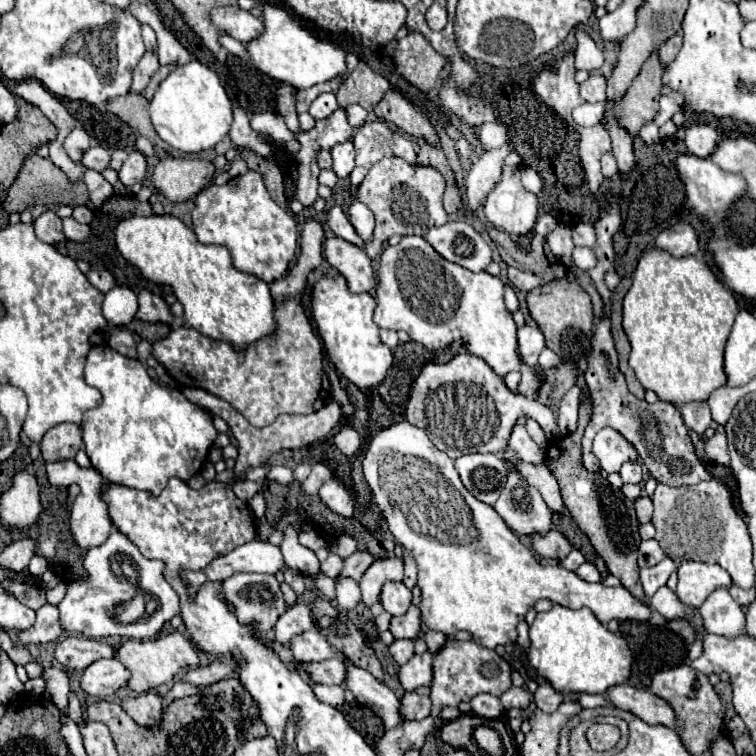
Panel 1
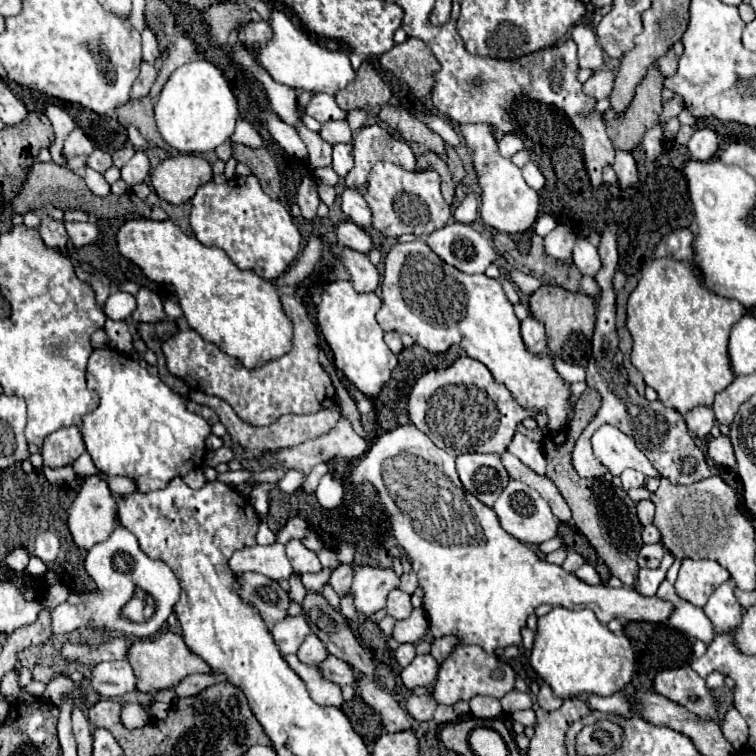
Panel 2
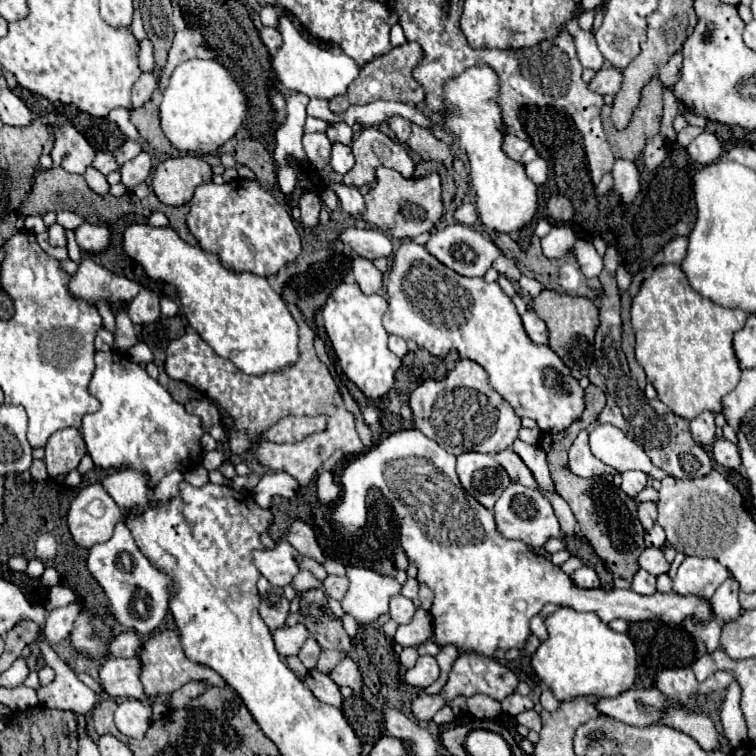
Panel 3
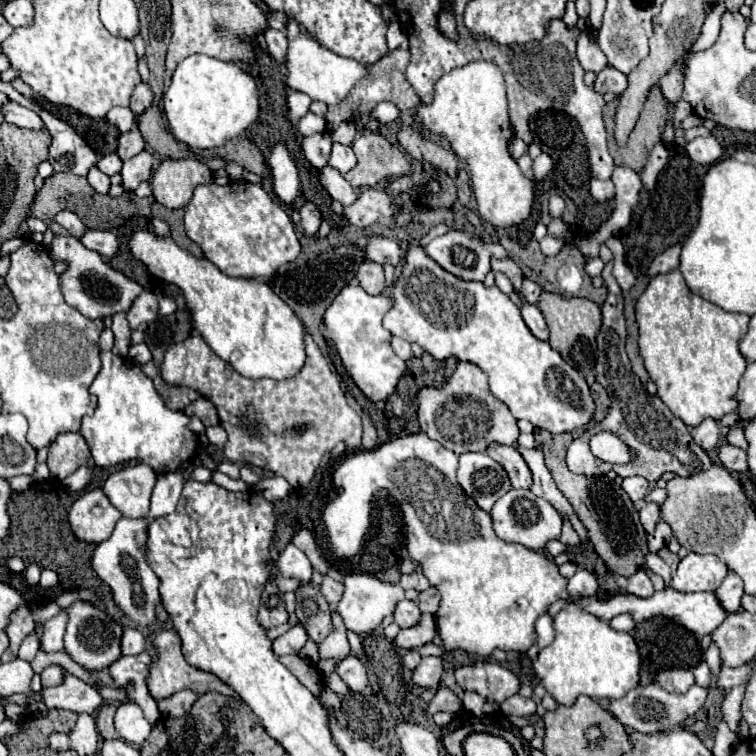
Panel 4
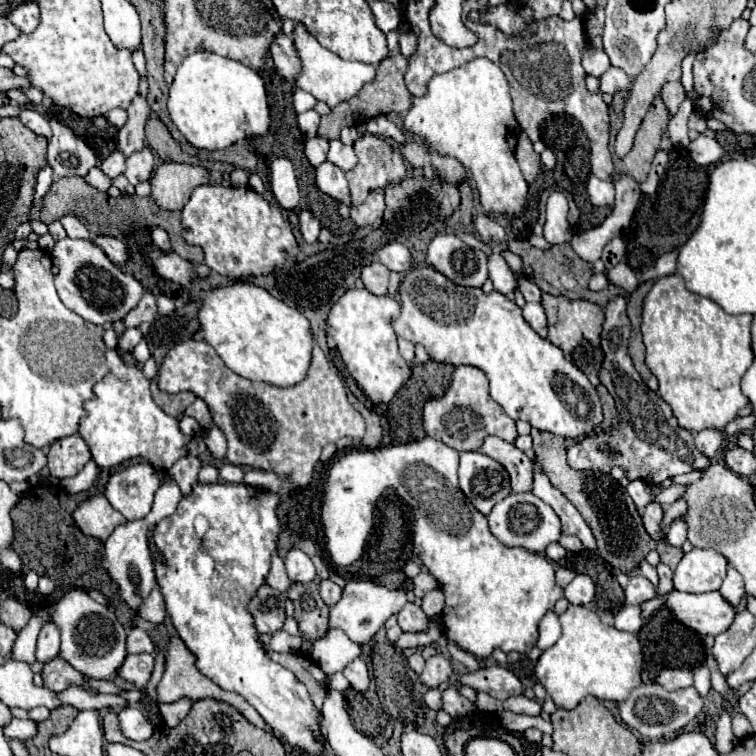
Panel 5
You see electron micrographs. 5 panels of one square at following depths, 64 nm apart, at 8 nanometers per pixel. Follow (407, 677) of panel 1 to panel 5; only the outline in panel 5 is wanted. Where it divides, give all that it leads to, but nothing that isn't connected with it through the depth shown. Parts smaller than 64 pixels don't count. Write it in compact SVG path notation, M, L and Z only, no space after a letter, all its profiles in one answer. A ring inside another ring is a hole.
M434 654L430 660L426 660L426 668L420 674L420 680L430 688L438 688L440 684L448 682L450 676L452 676L450 660L442 654Z

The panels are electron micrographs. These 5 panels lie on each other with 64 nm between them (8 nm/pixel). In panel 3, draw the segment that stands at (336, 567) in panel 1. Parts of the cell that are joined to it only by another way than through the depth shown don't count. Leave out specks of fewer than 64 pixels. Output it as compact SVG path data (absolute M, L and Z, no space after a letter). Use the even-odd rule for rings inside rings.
M302 570L300 574L296 574L294 578L292 578L292 582L290 582L290 586L294 588L294 590L298 590L298 592L306 592L306 590L310 590L310 588L316 588L316 586L320 586L322 582L318 582L314 576L312 576L312 572L308 572L308 570Z

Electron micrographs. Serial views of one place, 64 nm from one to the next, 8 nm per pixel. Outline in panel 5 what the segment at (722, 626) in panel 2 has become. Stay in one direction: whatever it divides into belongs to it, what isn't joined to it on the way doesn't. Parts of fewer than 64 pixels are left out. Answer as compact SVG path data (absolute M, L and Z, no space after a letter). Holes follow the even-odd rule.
M728 568L728 576L724 578L722 582L722 588L720 588L720 594L732 604L732 606L738 606L740 598L744 596L744 580L742 576L736 572L736 568Z

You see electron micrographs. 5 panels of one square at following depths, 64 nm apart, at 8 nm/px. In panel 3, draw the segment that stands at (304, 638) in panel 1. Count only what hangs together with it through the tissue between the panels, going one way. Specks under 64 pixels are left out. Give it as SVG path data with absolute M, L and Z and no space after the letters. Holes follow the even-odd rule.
M310 636L310 638L306 640L306 644L302 646L298 658L302 660L302 664L304 664L308 670L314 670L316 662L318 662L318 656L320 656L320 646L318 646L318 642Z

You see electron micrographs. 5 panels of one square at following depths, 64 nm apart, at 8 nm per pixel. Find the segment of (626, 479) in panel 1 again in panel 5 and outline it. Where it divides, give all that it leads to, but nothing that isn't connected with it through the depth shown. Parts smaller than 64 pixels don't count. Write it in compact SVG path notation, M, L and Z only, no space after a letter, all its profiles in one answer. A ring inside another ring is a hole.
M632 480L626 486L626 490L632 496L632 500L634 500L634 504L638 506L640 512L652 502L652 486L648 482L644 482L644 480Z

